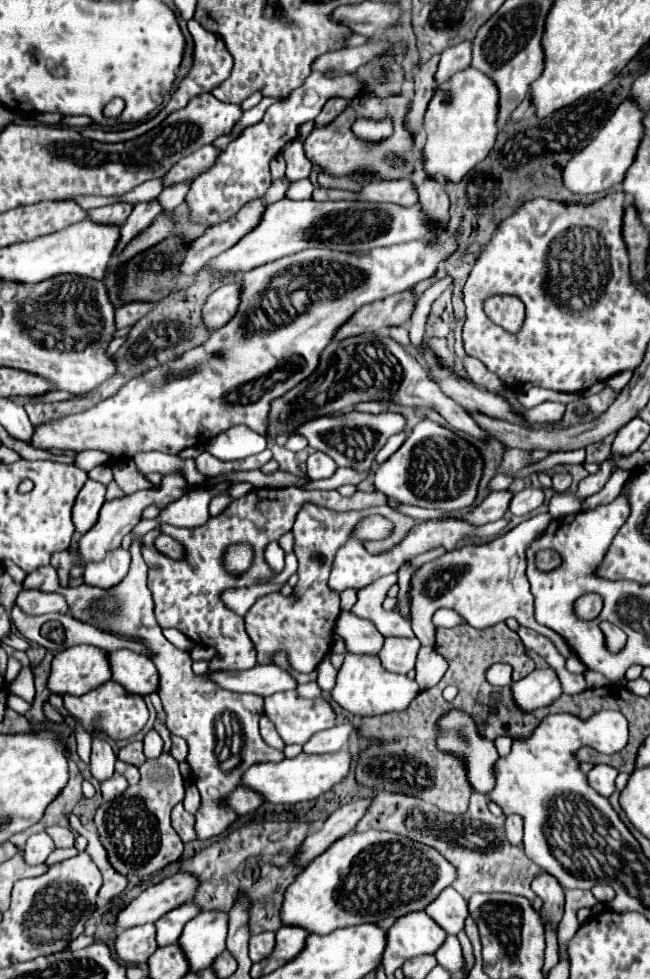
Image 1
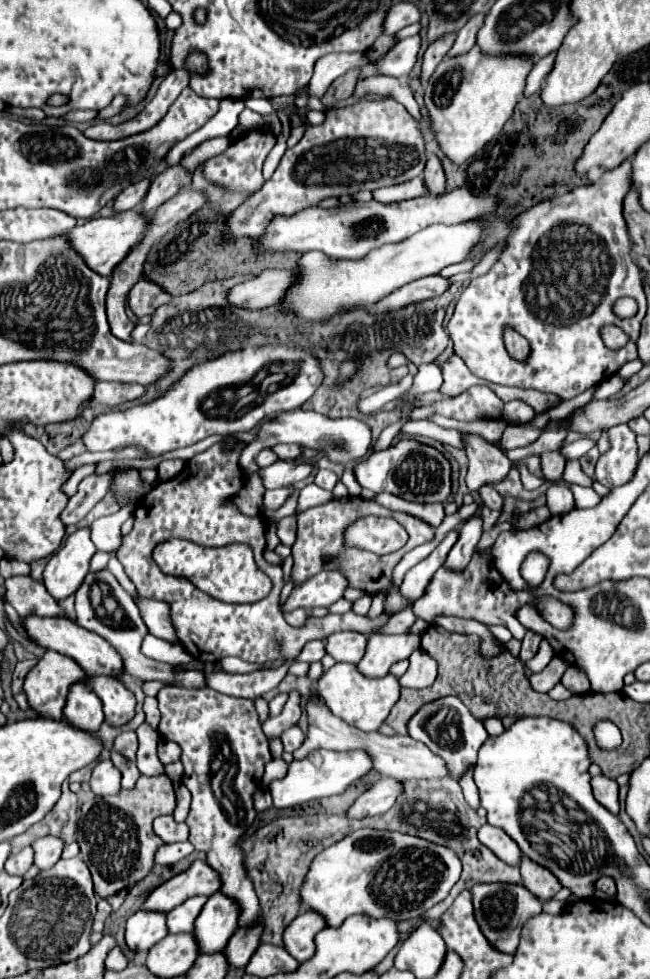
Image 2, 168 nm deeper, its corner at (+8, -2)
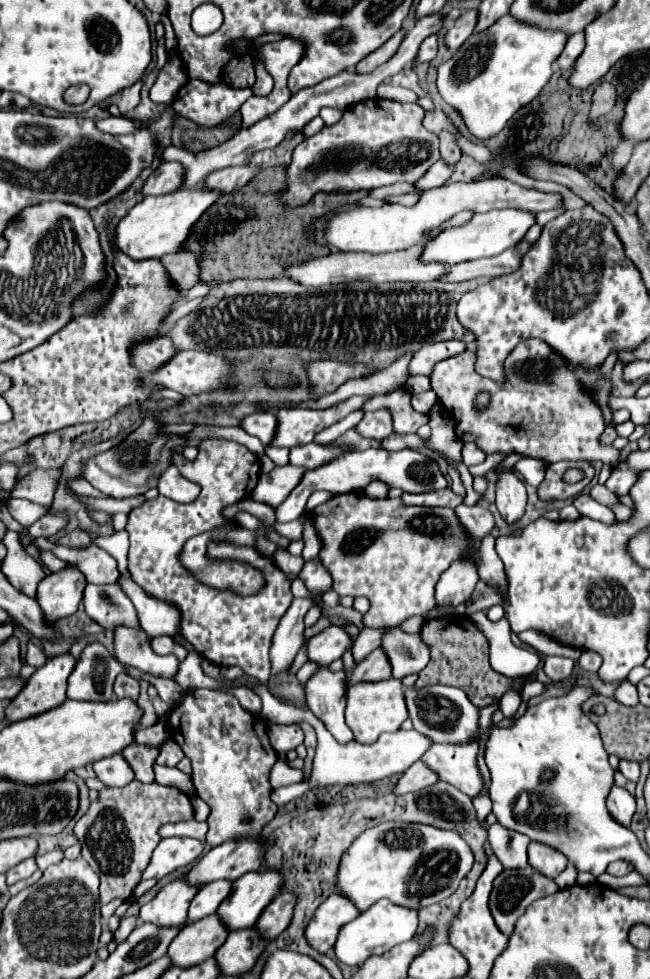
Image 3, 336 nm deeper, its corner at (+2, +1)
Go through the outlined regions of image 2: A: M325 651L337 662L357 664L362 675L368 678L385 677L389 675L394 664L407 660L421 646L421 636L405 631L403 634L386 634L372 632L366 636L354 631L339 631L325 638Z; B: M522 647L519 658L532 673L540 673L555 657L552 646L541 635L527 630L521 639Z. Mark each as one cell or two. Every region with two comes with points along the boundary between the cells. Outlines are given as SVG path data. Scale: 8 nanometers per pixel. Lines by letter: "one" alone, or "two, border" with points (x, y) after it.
A: two, border (369, 636), (365, 652), (357, 664)
B: two, border (543, 638), (539, 642), (535, 654), (524, 662)

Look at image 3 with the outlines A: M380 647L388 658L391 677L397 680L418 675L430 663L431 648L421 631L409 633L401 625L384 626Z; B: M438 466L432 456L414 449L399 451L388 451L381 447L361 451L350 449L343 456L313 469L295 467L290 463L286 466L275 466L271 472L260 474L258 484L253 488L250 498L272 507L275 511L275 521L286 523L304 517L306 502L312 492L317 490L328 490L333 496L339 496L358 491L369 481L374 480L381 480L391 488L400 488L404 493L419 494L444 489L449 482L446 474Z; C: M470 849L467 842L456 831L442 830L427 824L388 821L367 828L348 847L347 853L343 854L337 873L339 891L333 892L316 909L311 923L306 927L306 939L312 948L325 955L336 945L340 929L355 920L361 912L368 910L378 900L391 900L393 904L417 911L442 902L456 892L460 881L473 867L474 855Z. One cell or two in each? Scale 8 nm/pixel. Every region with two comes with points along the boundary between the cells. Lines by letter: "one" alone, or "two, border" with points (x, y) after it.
A: one
B: two, border (307, 469), (287, 497), (274, 510)
C: two, border (338, 891), (346, 895), (361, 911)

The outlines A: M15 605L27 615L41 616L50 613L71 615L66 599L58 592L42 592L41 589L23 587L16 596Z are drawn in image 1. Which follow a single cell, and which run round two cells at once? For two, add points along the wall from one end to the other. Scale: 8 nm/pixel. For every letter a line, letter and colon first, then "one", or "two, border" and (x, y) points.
A: one

